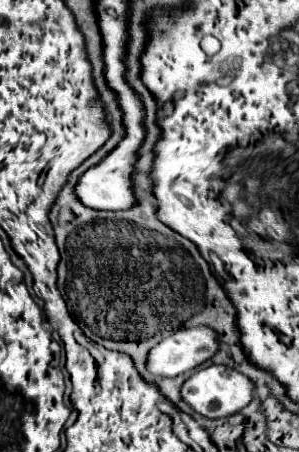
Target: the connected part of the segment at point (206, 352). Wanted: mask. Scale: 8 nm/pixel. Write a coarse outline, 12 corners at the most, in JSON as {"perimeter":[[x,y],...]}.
{"perimeter":[[183,328],[149,350],[147,370],[173,378],[209,360],[211,328]]}

